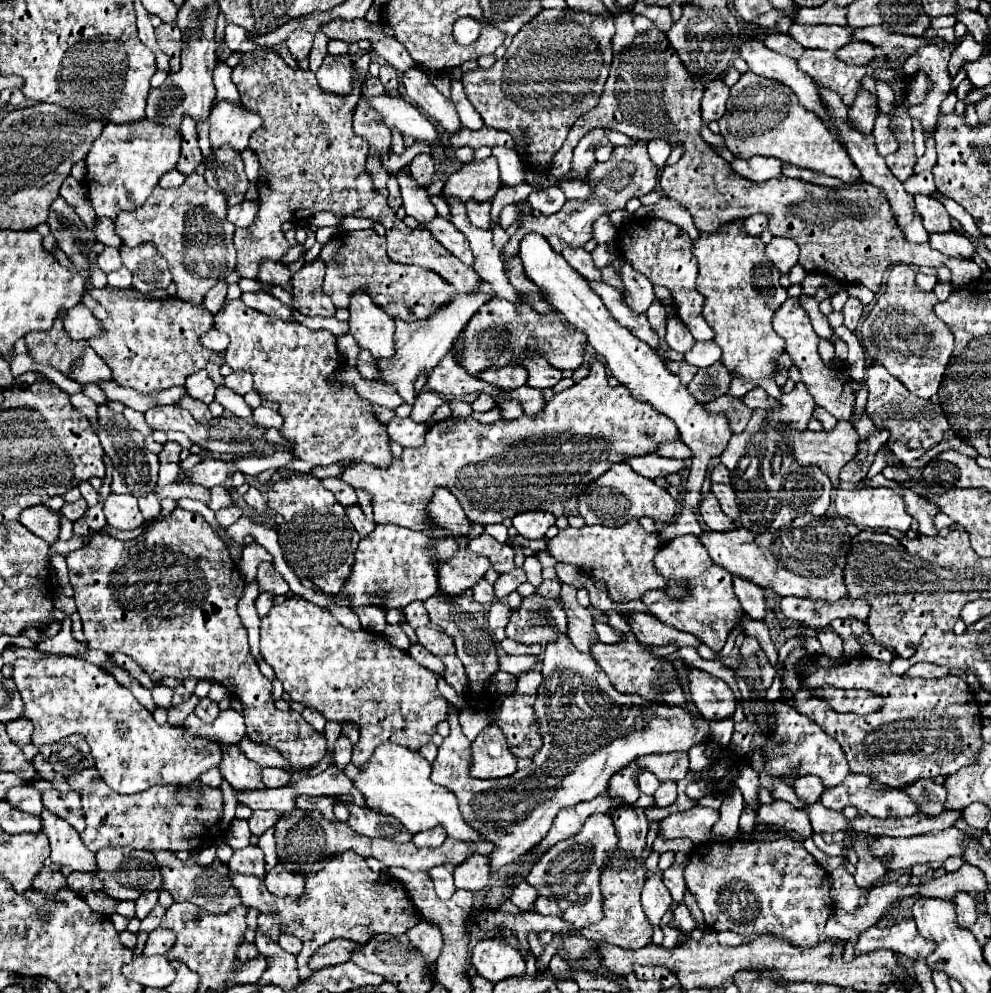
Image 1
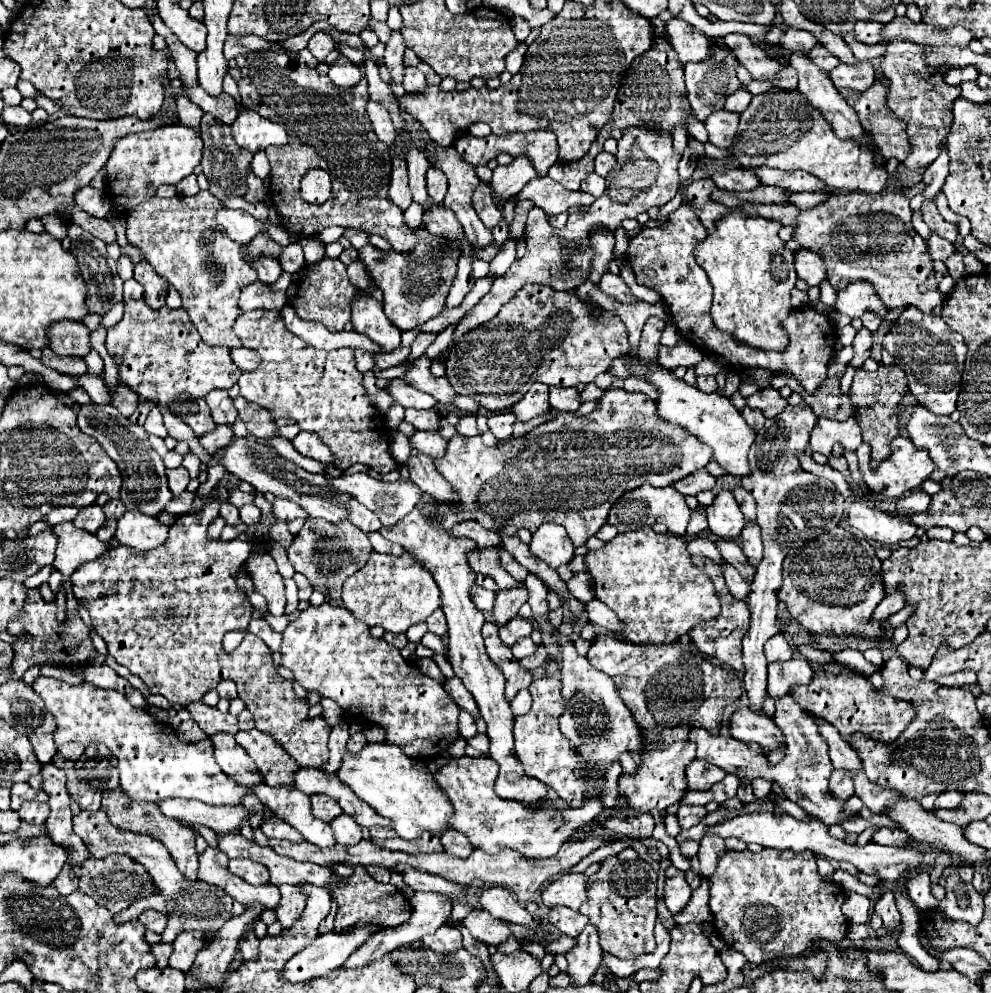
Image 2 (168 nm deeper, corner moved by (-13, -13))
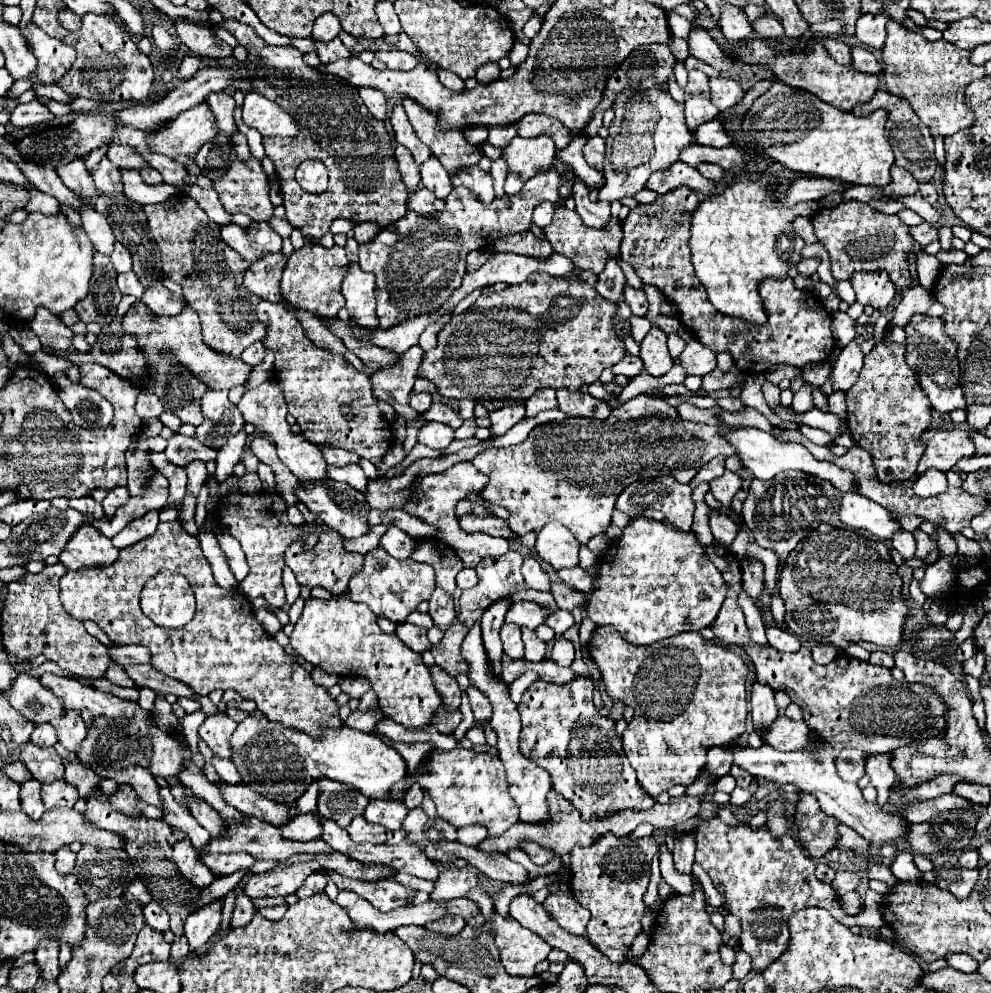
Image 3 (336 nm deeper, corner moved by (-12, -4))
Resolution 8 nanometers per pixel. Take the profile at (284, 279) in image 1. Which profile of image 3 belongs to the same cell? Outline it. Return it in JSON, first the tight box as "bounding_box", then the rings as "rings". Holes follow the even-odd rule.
{"bounding_box":[221,223,283,263],"rings":[[[251,223],[249,227],[227,225],[221,227],[221,237],[227,245],[231,245],[247,263],[255,263],[257,259],[279,253],[283,239],[271,229],[269,223]]]}

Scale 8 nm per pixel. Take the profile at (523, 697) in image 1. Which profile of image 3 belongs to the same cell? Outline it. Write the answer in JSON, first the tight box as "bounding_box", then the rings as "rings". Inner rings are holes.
{"bounding_box":[517,675,655,821],"rings":[[[583,675],[563,685],[539,681],[529,687],[517,705],[523,723],[521,753],[549,771],[553,789],[569,799],[587,821],[601,821],[625,809],[651,809],[655,801],[639,787],[635,771],[623,753],[621,739],[615,735],[615,723],[597,715],[593,691],[593,681]]]}

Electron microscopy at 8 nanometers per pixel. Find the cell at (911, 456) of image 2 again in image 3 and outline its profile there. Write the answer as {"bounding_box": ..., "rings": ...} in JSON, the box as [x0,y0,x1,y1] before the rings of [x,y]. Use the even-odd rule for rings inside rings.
{"bounding_box":[917,429,975,475],"rings":[[[927,429],[921,435],[925,443],[925,453],[917,465],[917,475],[925,473],[927,469],[949,471],[957,463],[957,459],[965,455],[975,455],[975,447],[971,447],[971,431],[963,429]]]}

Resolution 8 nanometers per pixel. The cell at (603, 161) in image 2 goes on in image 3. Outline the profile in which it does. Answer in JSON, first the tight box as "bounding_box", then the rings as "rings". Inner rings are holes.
{"bounding_box":[583,135,605,171],"rings":[[[599,135],[595,139],[587,139],[587,145],[583,147],[583,155],[585,161],[597,169],[603,171],[603,159],[605,159],[605,139],[601,139]]]}

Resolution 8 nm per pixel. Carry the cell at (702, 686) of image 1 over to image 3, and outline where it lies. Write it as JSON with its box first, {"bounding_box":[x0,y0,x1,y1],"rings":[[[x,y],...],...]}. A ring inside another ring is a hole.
{"bounding_box":[761,715,811,751],"rings":[[[779,715],[765,731],[761,731],[761,741],[777,751],[799,751],[811,743],[811,729],[803,721],[791,721]]]}

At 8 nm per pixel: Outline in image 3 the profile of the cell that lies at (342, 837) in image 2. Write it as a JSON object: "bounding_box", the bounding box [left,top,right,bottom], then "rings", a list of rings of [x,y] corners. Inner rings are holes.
{"bounding_box":[347,815,385,843],"rings":[[[357,815],[349,827],[347,827],[347,833],[349,837],[355,841],[355,843],[363,843],[363,841],[379,841],[385,833],[385,827],[381,825],[373,825],[373,823],[367,823],[363,819],[363,815]]]}

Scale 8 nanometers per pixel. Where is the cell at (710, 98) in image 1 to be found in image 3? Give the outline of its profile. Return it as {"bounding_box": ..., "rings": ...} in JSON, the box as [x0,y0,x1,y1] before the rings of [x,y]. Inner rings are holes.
{"bounding_box":[695,119,731,147],"rings":[[[719,119],[699,125],[695,131],[695,137],[697,137],[699,145],[709,145],[709,147],[731,145],[731,135],[729,135],[729,131],[725,131],[725,125]]]}

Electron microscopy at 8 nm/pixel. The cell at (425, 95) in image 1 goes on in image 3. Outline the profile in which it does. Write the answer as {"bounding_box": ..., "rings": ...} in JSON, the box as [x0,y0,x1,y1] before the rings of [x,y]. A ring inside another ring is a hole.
{"bounding_box":[375,39,417,71],"rings":[[[383,39],[375,41],[377,45],[377,59],[381,59],[389,69],[397,69],[397,71],[409,71],[417,65],[417,59],[411,55],[411,53],[405,53],[405,51],[399,51],[391,45],[387,45]]]}

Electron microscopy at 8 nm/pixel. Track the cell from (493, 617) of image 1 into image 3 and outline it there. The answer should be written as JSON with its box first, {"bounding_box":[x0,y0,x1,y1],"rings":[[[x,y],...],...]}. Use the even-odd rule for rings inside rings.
{"bounding_box":[505,601,545,629],"rings":[[[535,601],[513,603],[505,615],[505,623],[515,623],[515,625],[527,627],[527,629],[535,629],[543,621],[545,621],[545,615],[541,613],[541,607]]]}

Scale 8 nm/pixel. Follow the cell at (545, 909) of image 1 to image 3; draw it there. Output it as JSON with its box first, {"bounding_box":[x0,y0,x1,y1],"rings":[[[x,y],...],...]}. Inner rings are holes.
{"bounding_box":[543,893,589,935],"rings":[[[559,893],[559,895],[549,895],[543,903],[543,909],[567,931],[573,935],[585,935],[585,925],[589,921],[589,911],[581,907],[573,895],[569,893]]]}

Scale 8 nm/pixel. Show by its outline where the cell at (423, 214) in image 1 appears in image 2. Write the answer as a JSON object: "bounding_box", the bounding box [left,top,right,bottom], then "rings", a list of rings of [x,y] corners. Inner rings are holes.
{"bounding_box":[406,144,430,206],"rings":[[[414,144],[408,146],[406,152],[406,162],[408,162],[408,176],[410,176],[410,190],[414,196],[414,202],[426,206],[428,202],[428,192],[426,192],[426,170],[430,166],[426,154],[418,150]]]}

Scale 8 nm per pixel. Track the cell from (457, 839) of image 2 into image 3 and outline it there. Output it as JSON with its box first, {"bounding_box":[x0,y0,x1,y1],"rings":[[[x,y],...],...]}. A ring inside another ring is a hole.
{"bounding_box":[457,825,487,845],"rings":[[[467,825],[457,829],[457,841],[463,845],[479,845],[487,837],[487,829],[483,825]]]}

